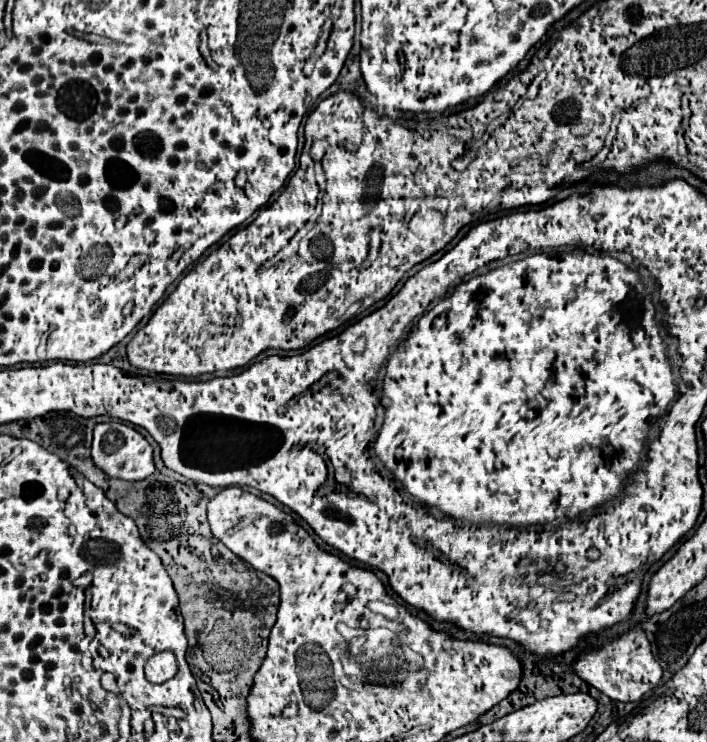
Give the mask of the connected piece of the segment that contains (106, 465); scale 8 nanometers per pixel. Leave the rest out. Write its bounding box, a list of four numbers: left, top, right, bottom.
[92,422,154,482]

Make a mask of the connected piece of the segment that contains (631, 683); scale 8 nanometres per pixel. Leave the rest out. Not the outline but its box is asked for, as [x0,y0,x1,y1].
[574,628,662,702]

